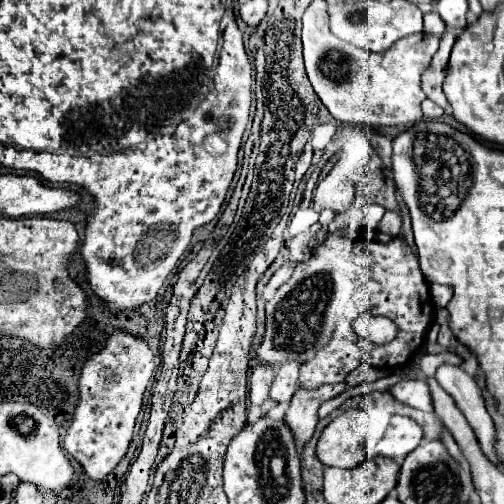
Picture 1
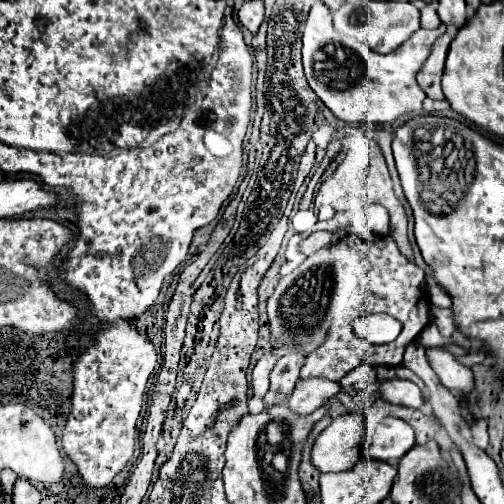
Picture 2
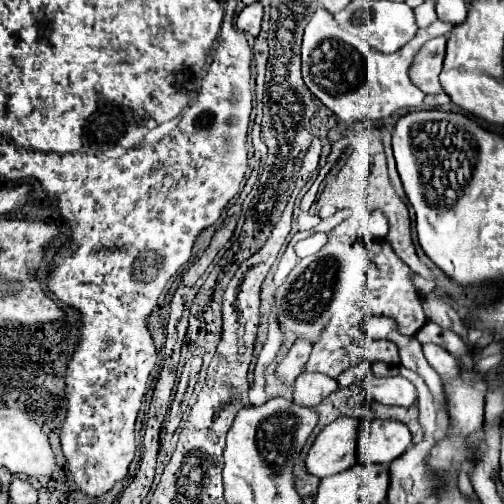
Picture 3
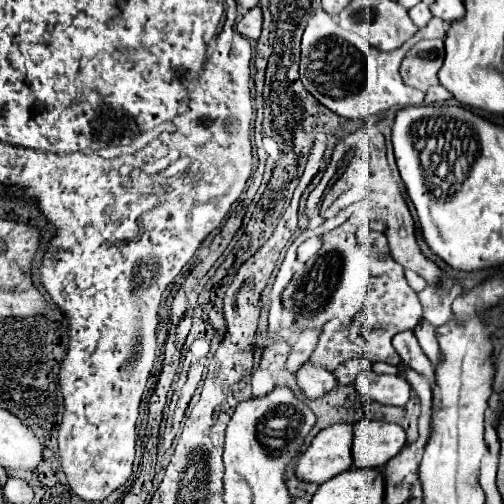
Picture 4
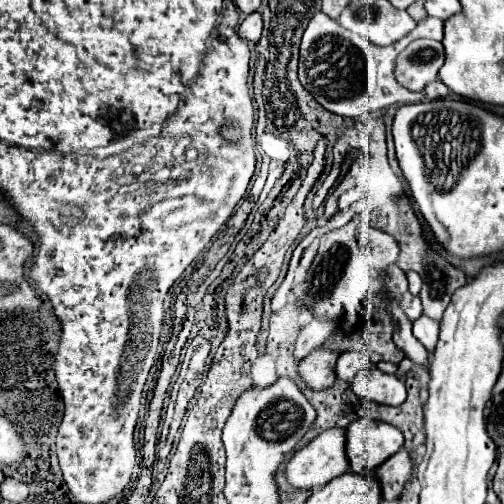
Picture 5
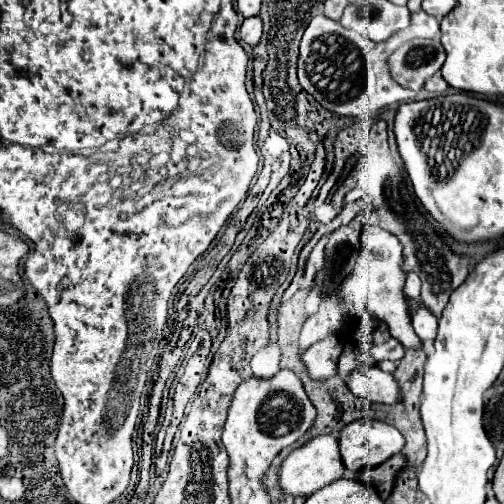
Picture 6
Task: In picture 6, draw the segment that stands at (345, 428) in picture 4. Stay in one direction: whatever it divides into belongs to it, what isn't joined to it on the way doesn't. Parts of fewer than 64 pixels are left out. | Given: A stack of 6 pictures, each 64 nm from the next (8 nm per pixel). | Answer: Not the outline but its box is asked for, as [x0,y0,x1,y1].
[280,434,344,496]

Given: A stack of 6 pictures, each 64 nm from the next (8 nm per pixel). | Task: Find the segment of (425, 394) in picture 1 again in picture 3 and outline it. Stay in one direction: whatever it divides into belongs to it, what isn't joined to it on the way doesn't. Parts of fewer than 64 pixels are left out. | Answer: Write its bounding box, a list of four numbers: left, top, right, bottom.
[364,376,418,406]

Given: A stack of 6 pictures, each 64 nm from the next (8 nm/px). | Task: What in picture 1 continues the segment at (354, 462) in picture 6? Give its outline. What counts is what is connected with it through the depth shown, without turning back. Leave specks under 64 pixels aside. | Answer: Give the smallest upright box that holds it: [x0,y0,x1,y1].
[378,416,424,462]

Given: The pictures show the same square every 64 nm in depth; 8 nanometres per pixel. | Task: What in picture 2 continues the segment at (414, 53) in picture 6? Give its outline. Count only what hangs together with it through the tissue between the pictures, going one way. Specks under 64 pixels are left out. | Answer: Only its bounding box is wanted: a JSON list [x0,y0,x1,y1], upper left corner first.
[416,32,452,100]

